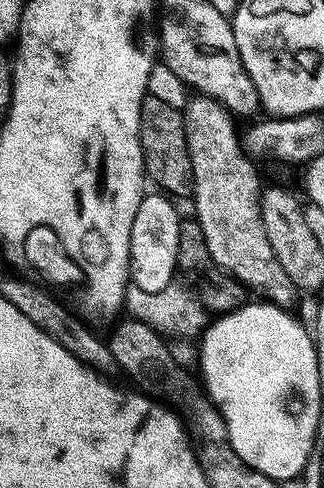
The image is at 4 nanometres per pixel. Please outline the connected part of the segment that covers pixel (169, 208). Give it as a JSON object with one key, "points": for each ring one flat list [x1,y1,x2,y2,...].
{"points":[[157,191,142,197,139,203,139,211,131,227,129,276,131,282,140,290,159,292,175,281,173,273,178,272,179,231,183,217,182,214,177,214,177,209,172,203,174,204,168,196]]}

